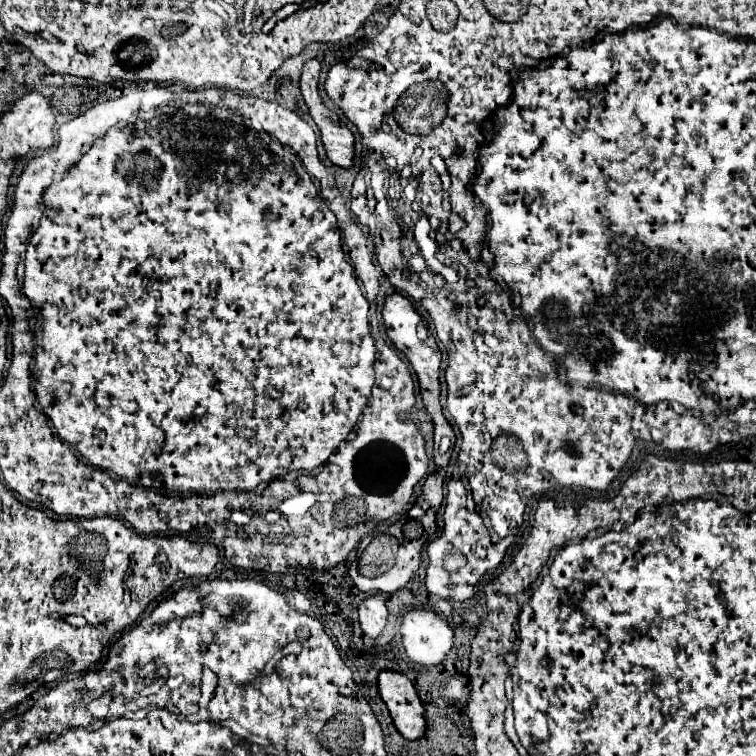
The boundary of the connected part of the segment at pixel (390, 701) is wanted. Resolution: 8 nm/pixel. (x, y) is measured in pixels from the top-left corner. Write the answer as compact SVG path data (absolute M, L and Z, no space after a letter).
M386 670L378 676L378 692L386 702L394 726L406 740L418 740L426 732L424 704L408 676Z

